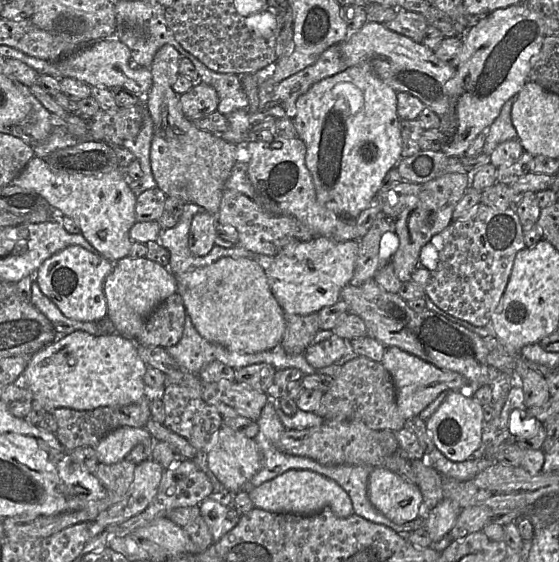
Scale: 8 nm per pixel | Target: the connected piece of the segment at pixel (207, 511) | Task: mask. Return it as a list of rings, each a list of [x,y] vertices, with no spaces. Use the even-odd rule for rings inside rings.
[[[228,490],[213,492],[211,496],[200,503],[201,516],[204,518],[212,534],[214,543],[231,531],[239,522],[240,514],[234,519],[227,519],[230,508],[235,509],[235,494]]]

